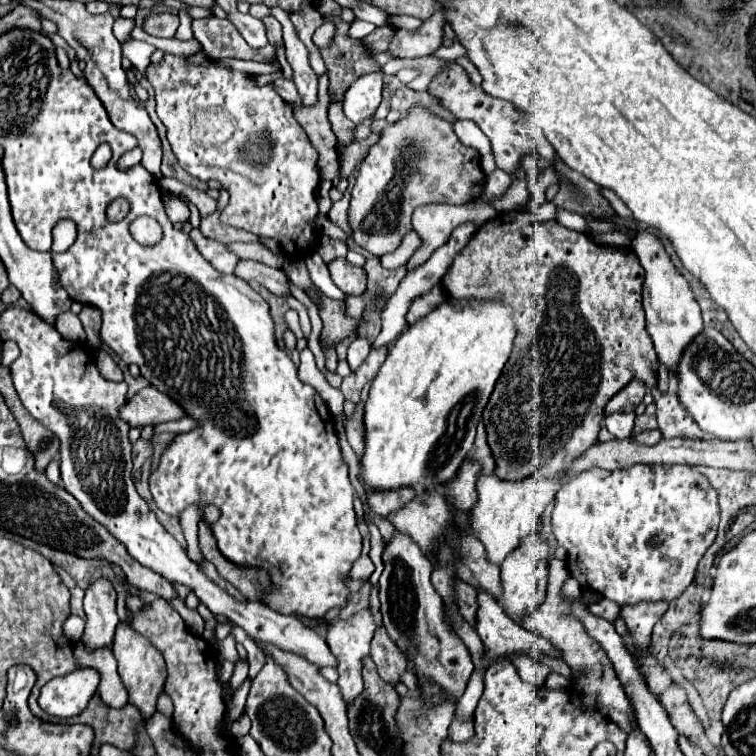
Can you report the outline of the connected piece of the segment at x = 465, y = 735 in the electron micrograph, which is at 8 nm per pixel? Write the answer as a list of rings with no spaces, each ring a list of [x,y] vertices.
[[[453,717],[453,723],[451,723],[451,727],[449,727],[449,737],[451,737],[453,741],[457,741],[457,743],[467,743],[469,737],[473,737],[473,733],[475,733],[473,721],[463,723],[463,721],[457,721],[457,719]]]

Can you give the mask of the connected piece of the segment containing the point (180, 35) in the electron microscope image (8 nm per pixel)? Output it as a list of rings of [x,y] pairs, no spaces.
[[[180,10],[178,14],[180,19],[180,25],[177,29],[175,37],[176,39],[181,41],[186,41],[193,38],[193,32],[191,28],[192,19],[186,13],[187,12],[185,10]]]

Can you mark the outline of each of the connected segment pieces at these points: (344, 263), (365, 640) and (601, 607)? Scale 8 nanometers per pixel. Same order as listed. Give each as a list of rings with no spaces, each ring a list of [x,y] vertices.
[[[335,259],[329,263],[333,283],[345,295],[363,295],[367,291],[367,275],[363,269],[353,267],[347,259]]]
[[[367,609],[367,611],[361,611],[361,613],[357,613],[357,615],[353,615],[351,619],[347,619],[347,621],[333,621],[331,623],[331,627],[329,627],[329,631],[327,631],[327,641],[329,641],[329,647],[333,649],[333,653],[335,653],[335,657],[337,657],[337,661],[339,661],[339,667],[337,667],[337,671],[339,671],[339,681],[337,681],[337,685],[339,685],[339,689],[341,689],[341,695],[343,695],[343,701],[345,701],[345,705],[349,707],[349,705],[353,705],[355,703],[355,699],[361,695],[361,691],[363,691],[363,681],[361,681],[361,659],[365,657],[365,655],[369,655],[369,643],[371,643],[371,639],[373,639],[373,633],[375,633],[375,623],[373,623],[373,617],[371,617],[371,611]]]
[[[609,599],[593,603],[593,605],[589,605],[589,609],[593,609],[593,613],[597,613],[599,617],[605,617],[609,621],[619,619],[619,615],[621,615],[621,605],[617,605],[615,601],[609,601]]]

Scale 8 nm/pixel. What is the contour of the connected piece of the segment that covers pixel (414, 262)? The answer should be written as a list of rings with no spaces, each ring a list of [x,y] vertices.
[[[473,203],[463,207],[449,207],[449,205],[421,205],[413,211],[413,229],[421,235],[423,247],[407,261],[407,271],[417,269],[423,265],[431,253],[441,247],[455,227],[463,223],[475,223],[477,227],[489,219],[493,219],[497,211],[487,203]]]

